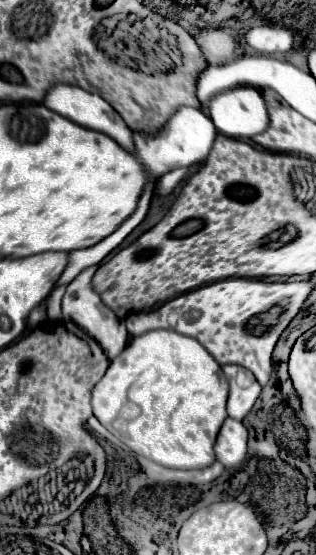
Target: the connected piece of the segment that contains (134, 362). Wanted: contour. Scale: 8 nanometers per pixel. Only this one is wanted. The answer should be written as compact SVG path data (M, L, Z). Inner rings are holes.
M151 330L135 336L131 344L111 360L105 376L93 388L93 416L115 434L123 436L123 444L135 454L145 456L167 468L207 468L215 462L213 444L217 432L227 418L227 380L213 356L189 336L175 330Z

